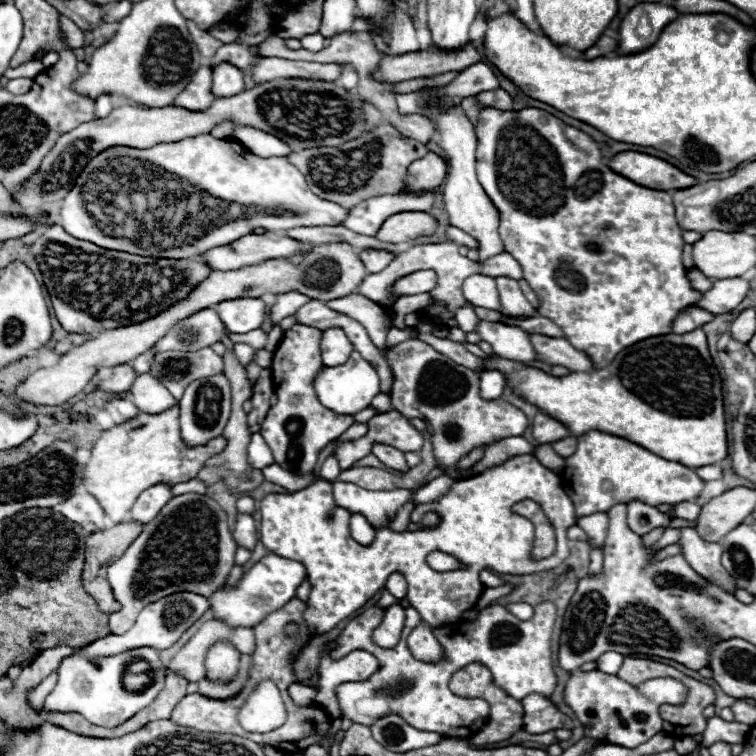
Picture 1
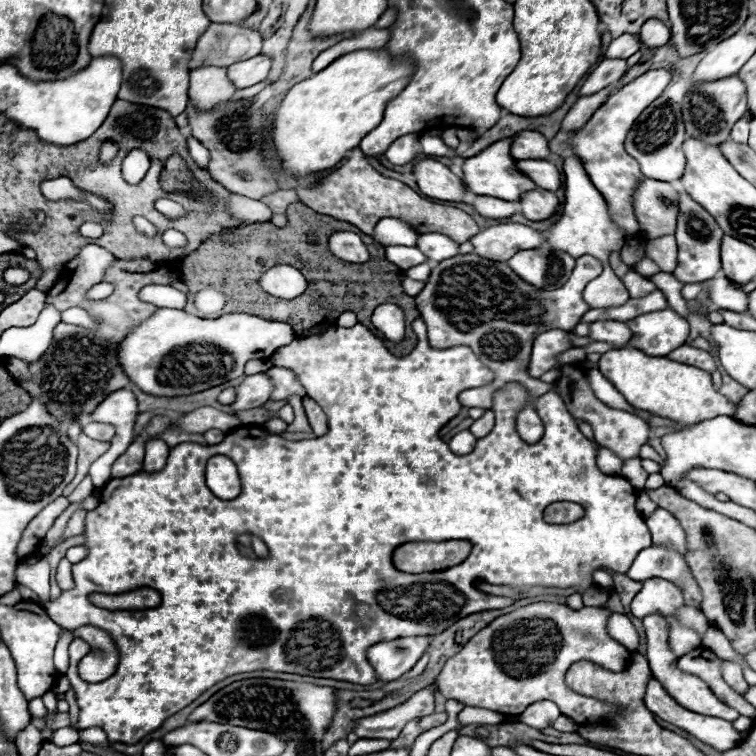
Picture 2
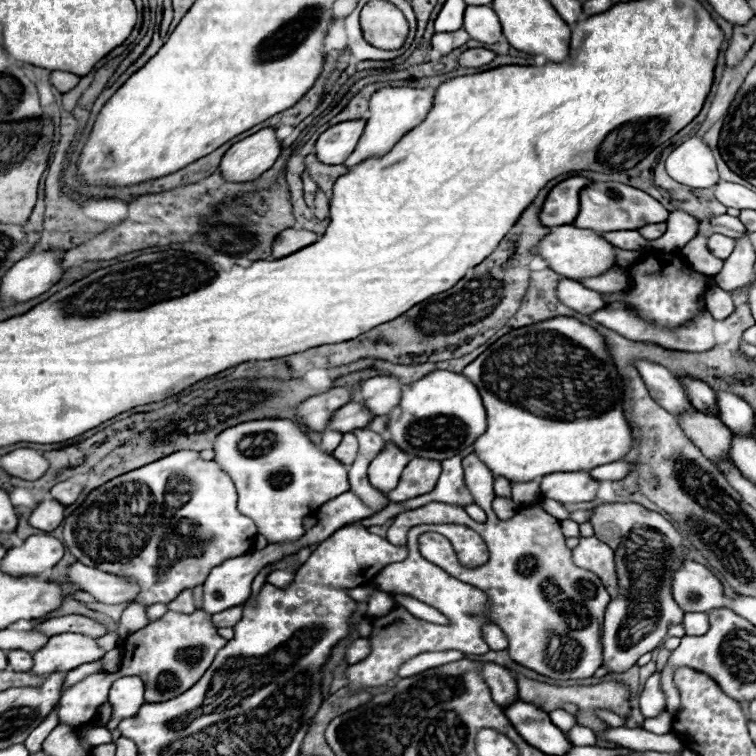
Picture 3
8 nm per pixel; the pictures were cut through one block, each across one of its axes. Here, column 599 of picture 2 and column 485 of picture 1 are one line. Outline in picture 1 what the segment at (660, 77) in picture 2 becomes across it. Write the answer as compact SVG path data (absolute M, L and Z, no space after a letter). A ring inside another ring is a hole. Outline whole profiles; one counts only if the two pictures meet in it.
M484 108L484 110L480 110L478 122L476 122L476 136L478 136L478 148L476 148L478 180L484 186L484 190L488 192L488 196L492 198L492 202L496 204L496 208L500 210L500 238L504 240L504 250L510 252L520 262L524 280L538 294L540 316L548 316L550 320L556 320L556 324L560 324L560 328L564 328L566 340L572 346L588 352L588 356L592 358L596 368L608 366L616 358L616 354L630 344L636 344L648 336L668 334L670 322L674 320L674 316L682 308L692 306L700 300L702 292L698 292L690 286L690 282L686 278L686 268L682 266L684 240L682 240L682 230L676 224L674 204L672 204L672 196L668 192L650 190L628 178L618 176L614 170L610 170L604 164L598 144L588 134L564 124L556 116L552 116L544 110L538 110L538 108L524 108L524 110L514 110L514 112L500 112L494 108Z

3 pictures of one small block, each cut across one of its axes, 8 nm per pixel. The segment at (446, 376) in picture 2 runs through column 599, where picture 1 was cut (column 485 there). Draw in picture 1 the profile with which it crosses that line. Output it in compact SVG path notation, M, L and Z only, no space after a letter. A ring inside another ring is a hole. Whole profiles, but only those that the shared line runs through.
M530 454L512 456L498 466L486 468L478 476L458 480L438 500L418 504L410 520L418 522L428 510L436 510L442 516L440 526L432 532L394 532L390 526L384 526L376 528L372 544L362 546L350 536L350 512L334 504L332 484L326 480L316 480L312 486L298 492L268 494L260 500L262 544L282 558L302 562L308 572L312 592L304 620L310 634L326 634L336 628L340 620L354 614L378 590L382 590L390 574L400 572L408 582L406 600L412 608L418 610L422 618L422 622L412 630L408 646L418 660L440 660L442 648L432 630L446 622L460 620L464 612L476 606L484 590L484 584L480 582L482 570L492 568L494 572L522 576L540 570L552 570L570 554L566 530L574 524L572 500L562 490L560 478ZM522 500L534 500L540 504L556 530L556 552L548 558L532 560L530 556L534 544L534 526L530 520L510 510L516 502ZM328 512L332 512L330 520L326 520ZM434 550L452 554L466 562L470 568L436 572L426 564L426 556Z

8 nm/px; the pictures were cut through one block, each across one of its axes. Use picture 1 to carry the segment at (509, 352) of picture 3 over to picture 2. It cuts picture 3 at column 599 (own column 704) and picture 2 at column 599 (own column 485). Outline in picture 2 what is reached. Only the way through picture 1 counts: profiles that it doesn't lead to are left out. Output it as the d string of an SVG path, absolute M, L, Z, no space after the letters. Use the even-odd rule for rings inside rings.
M634 348L610 350L602 354L598 368L630 406L652 412L662 418L670 418L684 424L698 424L700 420L708 420L710 416L732 416L738 410L738 404L730 402L726 396L714 390L708 372L668 360L666 356L654 358Z

